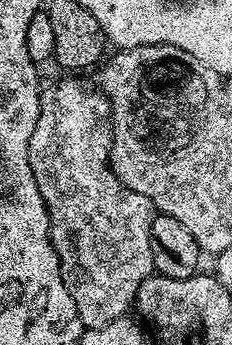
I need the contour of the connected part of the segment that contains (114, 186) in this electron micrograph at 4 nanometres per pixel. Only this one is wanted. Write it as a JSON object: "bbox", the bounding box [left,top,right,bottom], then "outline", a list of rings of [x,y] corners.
{"bbox":[29,77,155,329],"outline":[[[63,77],[60,83],[55,83],[52,87],[44,86],[39,92],[39,112],[37,113],[37,129],[33,129],[33,137],[29,137],[29,169],[33,169],[33,177],[37,181],[37,189],[41,193],[41,197],[45,201],[47,206],[47,212],[49,213],[49,225],[51,226],[51,244],[53,249],[57,253],[59,258],[59,264],[61,265],[61,277],[65,281],[65,289],[69,289],[69,297],[73,297],[73,305],[77,305],[77,317],[81,317],[84,328],[90,329],[92,327],[100,327],[101,325],[109,325],[115,319],[124,318],[128,314],[127,310],[132,310],[133,304],[135,302],[135,294],[137,289],[141,289],[141,285],[149,278],[150,275],[155,271],[155,266],[153,265],[153,249],[151,248],[151,220],[153,218],[153,204],[149,202],[145,197],[141,197],[141,193],[133,193],[133,189],[129,189],[124,183],[111,171],[111,165],[109,162],[109,143],[108,140],[111,138],[111,128],[109,126],[109,120],[111,117],[111,106],[106,97],[103,96],[102,90],[95,89],[95,91],[90,91],[85,84],[82,83],[82,78],[79,77]]]}

